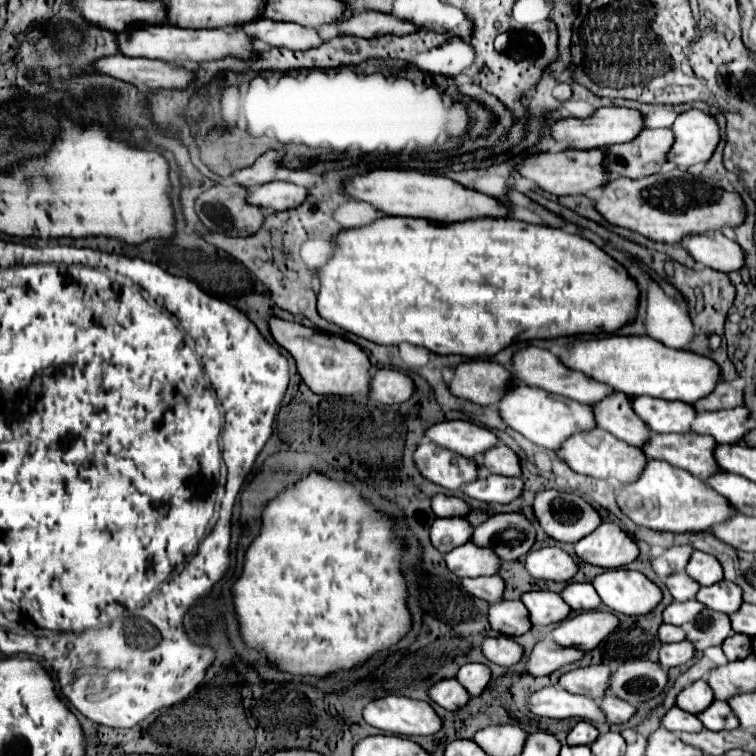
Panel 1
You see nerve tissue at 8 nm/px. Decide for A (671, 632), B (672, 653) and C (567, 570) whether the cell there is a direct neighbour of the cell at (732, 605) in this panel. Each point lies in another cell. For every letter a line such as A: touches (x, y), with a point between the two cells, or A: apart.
A: apart
B: apart
C: apart

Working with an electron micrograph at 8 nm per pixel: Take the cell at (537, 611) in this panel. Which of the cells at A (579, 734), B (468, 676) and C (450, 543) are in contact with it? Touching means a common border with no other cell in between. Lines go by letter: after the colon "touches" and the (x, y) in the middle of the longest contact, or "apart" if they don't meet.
A: apart
B: apart
C: apart

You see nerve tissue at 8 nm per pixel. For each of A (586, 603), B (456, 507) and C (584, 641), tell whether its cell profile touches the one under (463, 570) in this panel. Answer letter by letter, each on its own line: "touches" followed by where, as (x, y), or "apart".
A: apart
B: apart
C: apart

